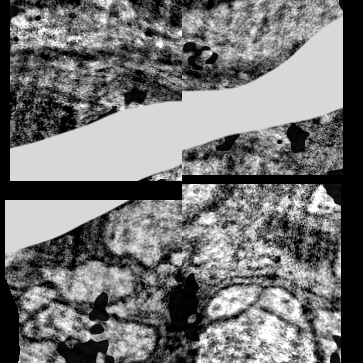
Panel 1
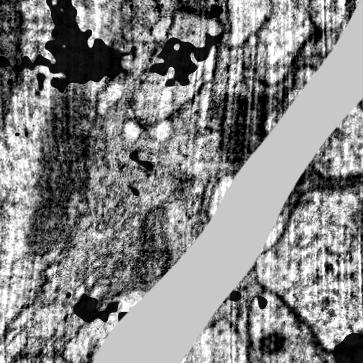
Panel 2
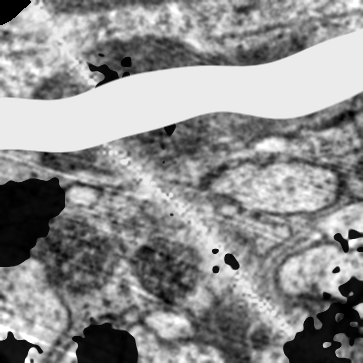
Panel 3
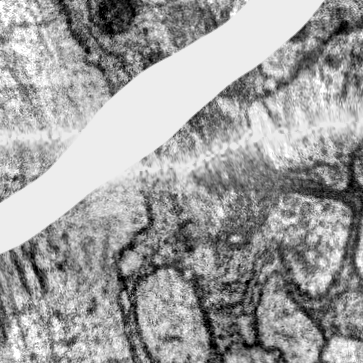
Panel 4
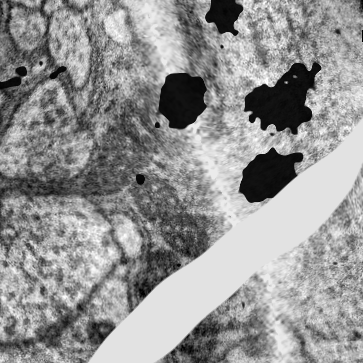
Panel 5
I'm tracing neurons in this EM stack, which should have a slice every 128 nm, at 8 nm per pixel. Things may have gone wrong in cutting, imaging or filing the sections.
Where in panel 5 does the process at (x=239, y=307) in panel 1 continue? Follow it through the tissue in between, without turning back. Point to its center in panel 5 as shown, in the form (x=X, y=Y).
(x=127, y=235)

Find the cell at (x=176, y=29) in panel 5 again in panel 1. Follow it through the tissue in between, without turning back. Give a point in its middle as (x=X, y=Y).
(x=149, y=225)

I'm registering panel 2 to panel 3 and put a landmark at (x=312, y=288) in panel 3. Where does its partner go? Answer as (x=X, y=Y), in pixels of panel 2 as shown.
(x=284, y=54)

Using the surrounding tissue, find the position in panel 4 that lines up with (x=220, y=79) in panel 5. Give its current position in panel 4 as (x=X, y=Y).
(x=116, y=309)

